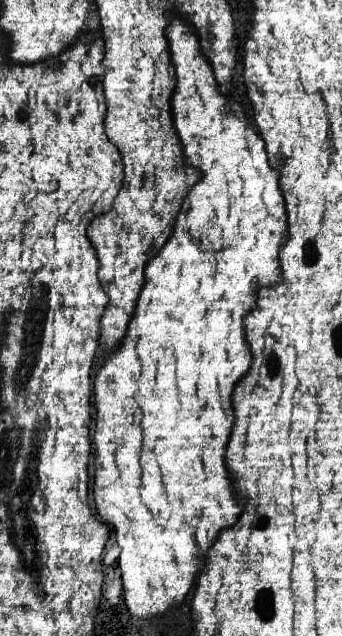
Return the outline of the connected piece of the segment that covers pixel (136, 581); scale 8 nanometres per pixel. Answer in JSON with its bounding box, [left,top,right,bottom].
[93,16,287,618]

